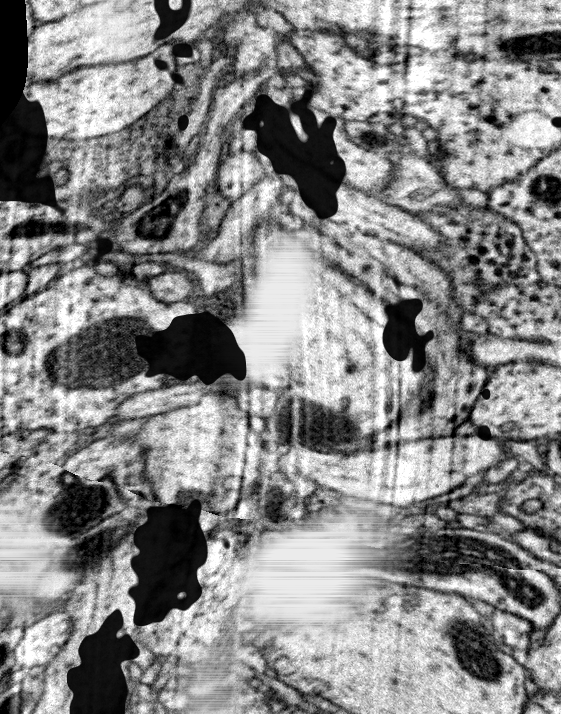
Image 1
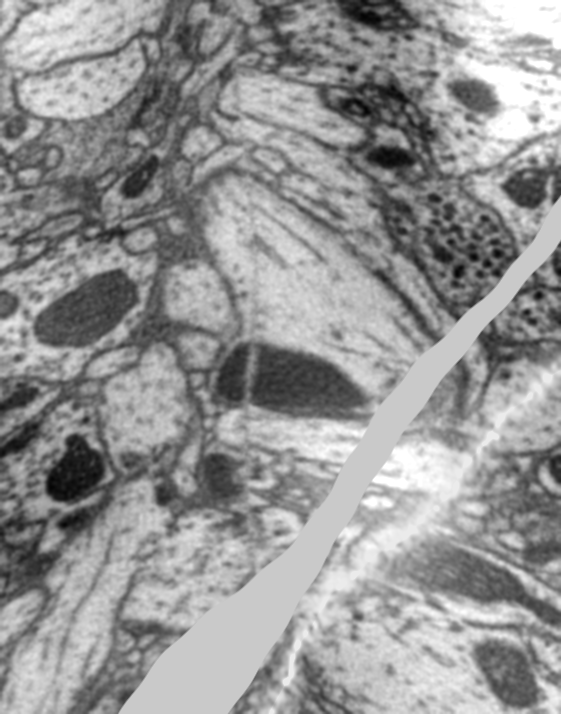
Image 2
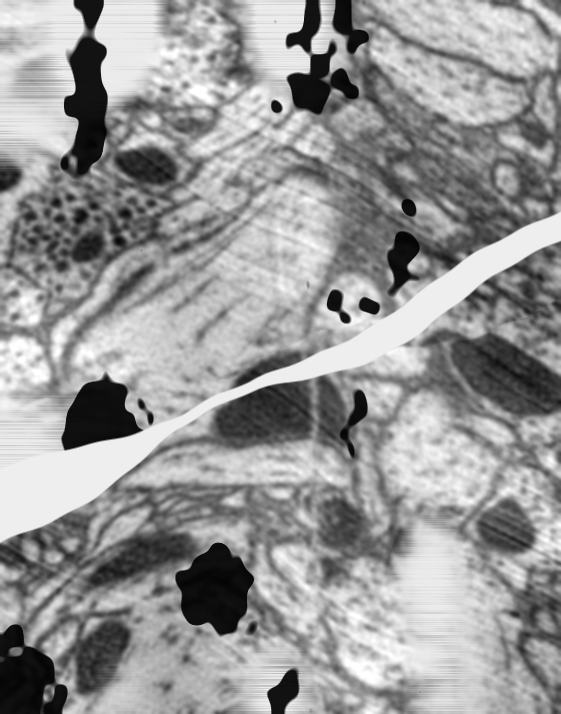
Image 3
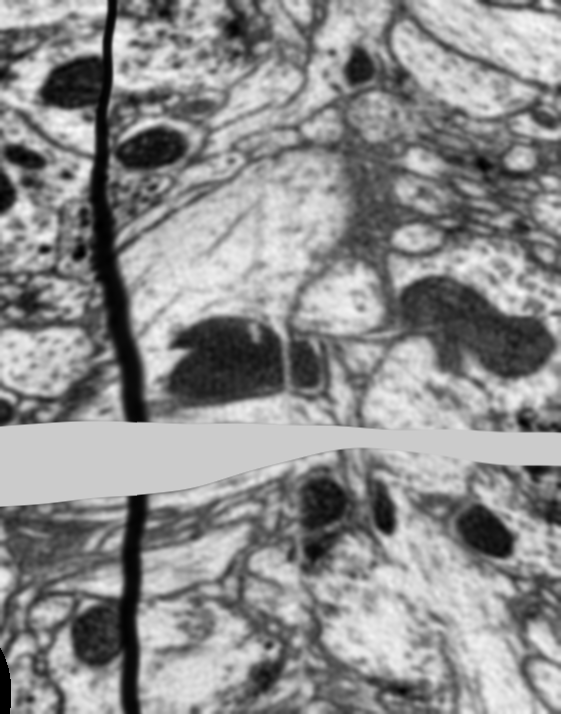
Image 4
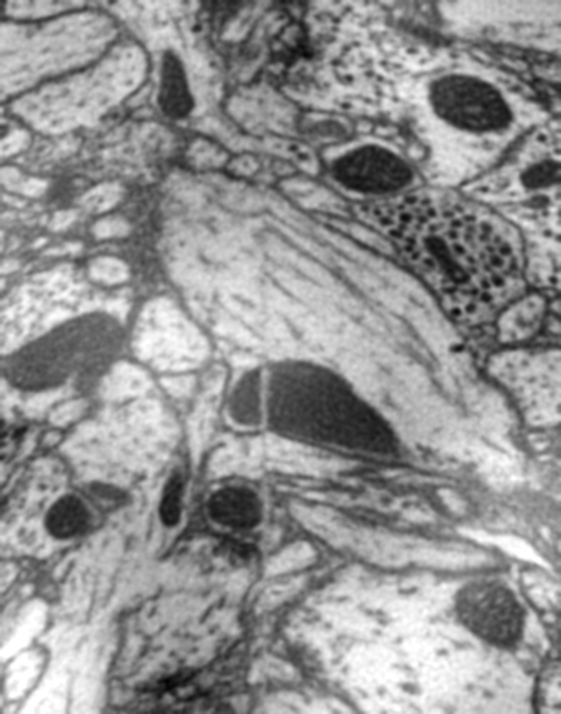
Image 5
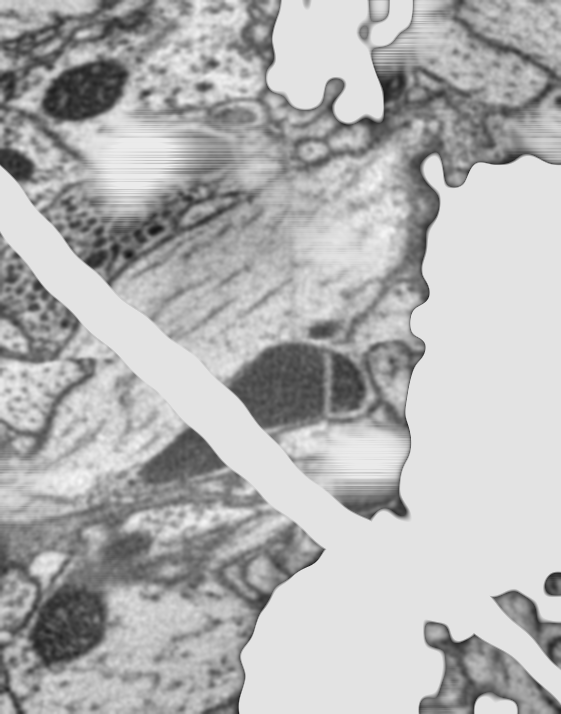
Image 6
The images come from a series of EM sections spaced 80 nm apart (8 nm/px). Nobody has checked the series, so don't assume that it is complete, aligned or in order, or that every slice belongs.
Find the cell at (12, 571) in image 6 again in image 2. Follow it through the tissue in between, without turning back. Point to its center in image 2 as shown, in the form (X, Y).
(557, 655)

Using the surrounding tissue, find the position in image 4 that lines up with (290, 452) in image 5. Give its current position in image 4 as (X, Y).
(264, 413)

